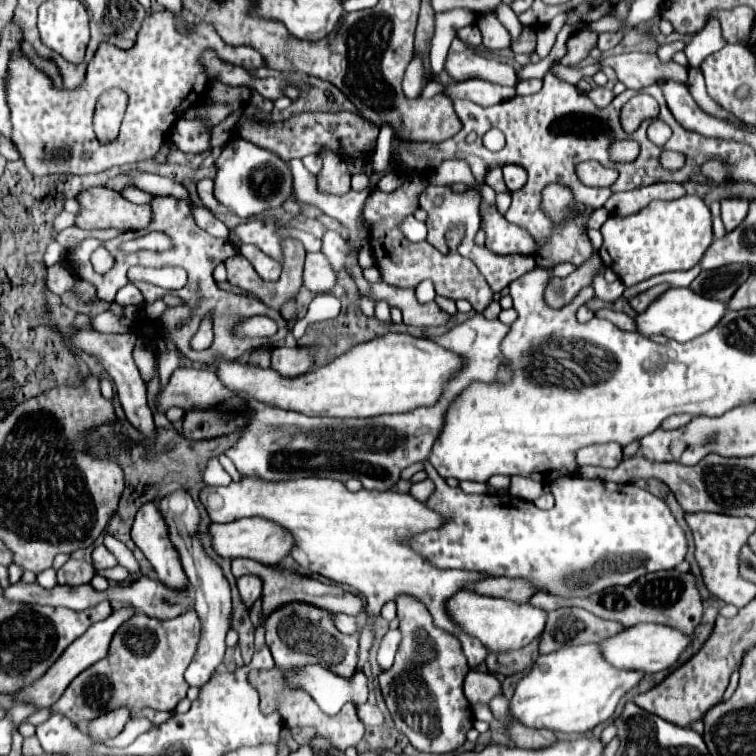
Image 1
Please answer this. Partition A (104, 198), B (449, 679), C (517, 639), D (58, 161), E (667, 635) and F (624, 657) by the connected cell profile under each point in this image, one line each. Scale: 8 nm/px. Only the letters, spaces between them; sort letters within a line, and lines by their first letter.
A
B
C
D
E F

